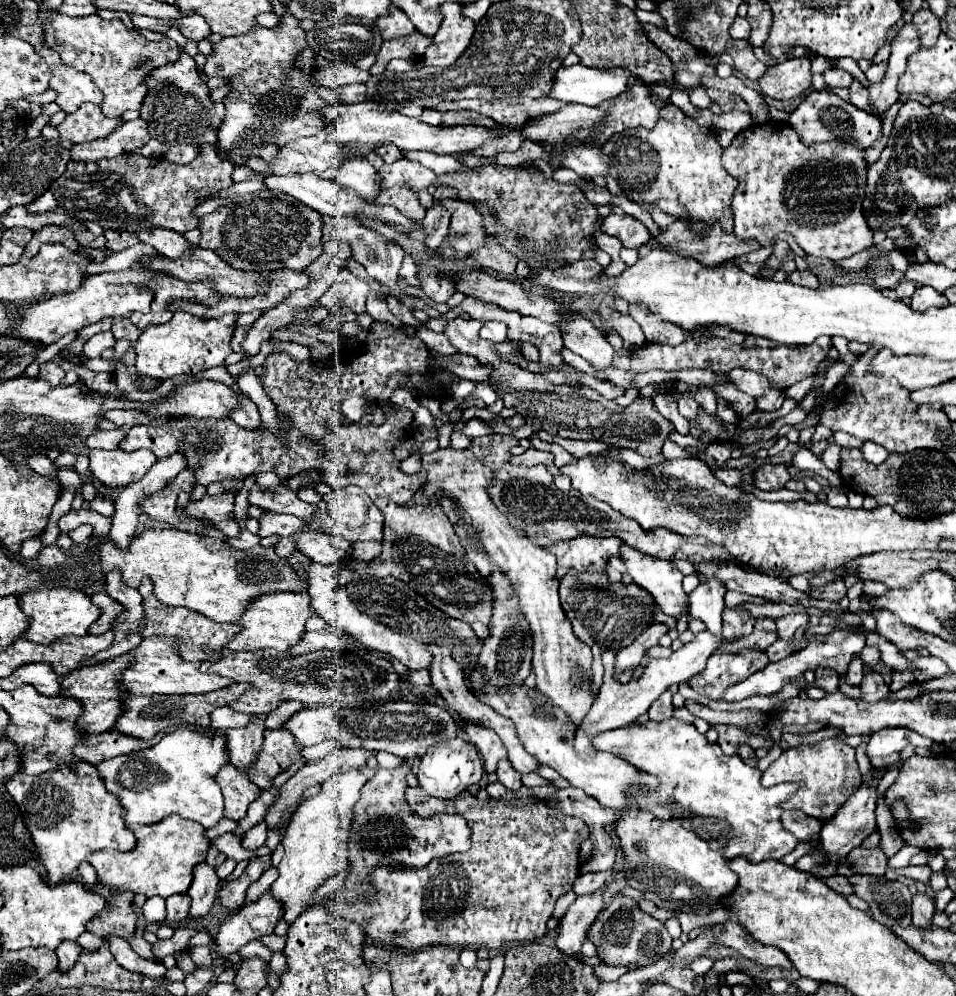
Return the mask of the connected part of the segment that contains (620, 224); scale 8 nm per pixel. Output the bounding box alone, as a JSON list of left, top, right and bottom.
[603,207,651,249]

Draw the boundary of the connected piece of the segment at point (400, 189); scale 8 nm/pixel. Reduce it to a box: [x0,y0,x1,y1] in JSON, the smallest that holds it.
[375,185,425,221]

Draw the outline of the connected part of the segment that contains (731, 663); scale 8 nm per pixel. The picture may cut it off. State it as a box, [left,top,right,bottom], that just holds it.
[691,649,769,699]

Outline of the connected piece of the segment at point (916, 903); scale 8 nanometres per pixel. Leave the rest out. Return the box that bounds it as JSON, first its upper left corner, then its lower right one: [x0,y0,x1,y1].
[913,891,935,929]

